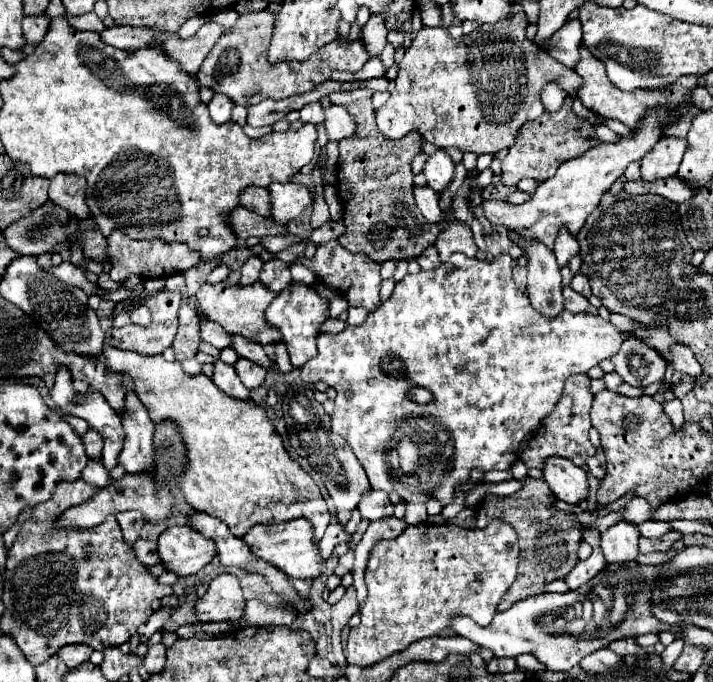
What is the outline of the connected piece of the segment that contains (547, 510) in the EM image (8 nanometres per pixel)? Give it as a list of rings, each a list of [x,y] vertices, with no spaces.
[[[525,478],[523,488],[511,496],[487,496],[477,506],[477,528],[485,528],[491,520],[499,518],[513,526],[519,536],[519,570],[511,584],[511,590],[499,602],[499,610],[507,610],[515,602],[527,598],[529,594],[545,592],[545,584],[563,578],[577,564],[577,548],[581,544],[579,520],[575,514],[559,512],[551,508],[553,494],[543,480]]]

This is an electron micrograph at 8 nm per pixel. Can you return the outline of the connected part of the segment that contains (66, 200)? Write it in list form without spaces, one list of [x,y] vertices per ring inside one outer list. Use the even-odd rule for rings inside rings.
[[[57,174],[49,186],[49,198],[57,206],[61,206],[69,214],[73,214],[75,218],[87,220],[91,216],[91,212],[85,204],[85,188],[87,188],[85,178],[75,176],[75,174],[69,174],[69,176]]]

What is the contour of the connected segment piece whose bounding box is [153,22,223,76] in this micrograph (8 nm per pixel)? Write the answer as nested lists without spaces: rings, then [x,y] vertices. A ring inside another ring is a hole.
[[[207,22],[193,38],[183,40],[179,34],[163,34],[155,40],[155,48],[163,50],[173,62],[179,64],[179,68],[191,76],[197,74],[201,62],[209,54],[209,50],[215,46],[217,38],[221,36],[223,28],[215,22]]]

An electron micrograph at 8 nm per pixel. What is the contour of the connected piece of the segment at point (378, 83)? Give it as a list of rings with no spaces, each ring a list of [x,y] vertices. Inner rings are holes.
[[[371,78],[371,80],[363,80],[363,82],[351,82],[351,88],[369,88],[371,92],[385,92],[389,86],[387,78]]]

